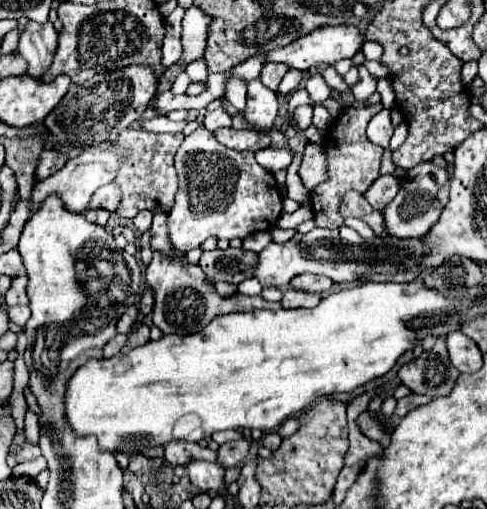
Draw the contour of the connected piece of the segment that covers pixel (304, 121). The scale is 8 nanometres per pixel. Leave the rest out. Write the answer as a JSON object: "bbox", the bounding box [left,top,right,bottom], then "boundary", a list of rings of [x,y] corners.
{"bbox":[292,105,312,131],"boundary":[[[310,105],[296,107],[294,113],[292,113],[292,119],[294,119],[296,129],[298,129],[298,131],[304,131],[304,129],[310,127],[310,123],[312,123],[312,107],[310,107]]]}

